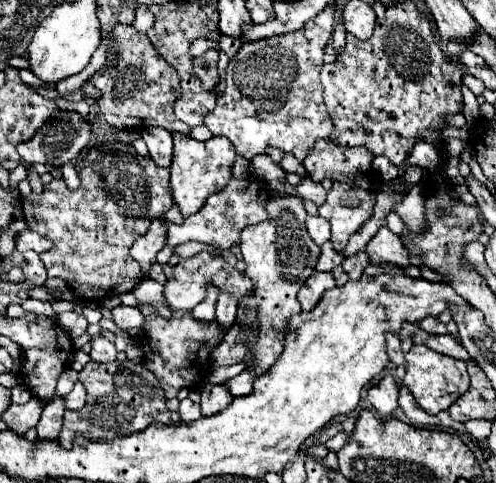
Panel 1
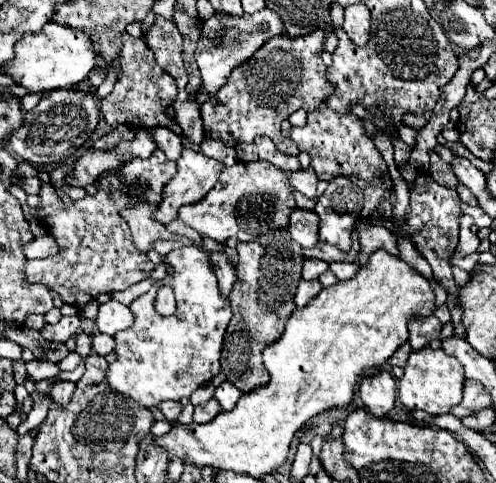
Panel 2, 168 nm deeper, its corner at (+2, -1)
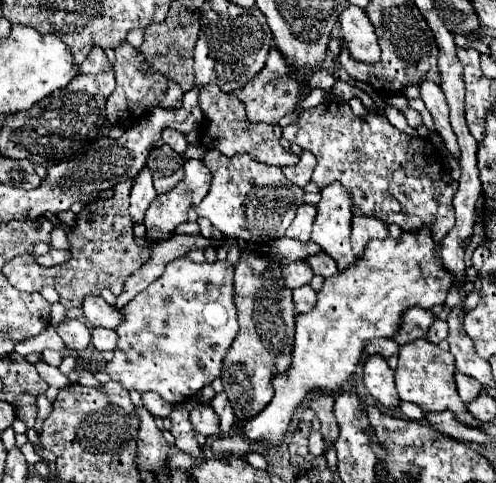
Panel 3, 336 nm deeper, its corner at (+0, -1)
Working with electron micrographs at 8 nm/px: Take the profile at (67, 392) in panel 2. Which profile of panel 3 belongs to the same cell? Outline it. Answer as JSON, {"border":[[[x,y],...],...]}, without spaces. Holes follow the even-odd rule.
{"border":[[[35,363],[35,367],[37,367],[37,371],[39,371],[39,375],[49,383],[49,385],[55,385],[55,387],[59,387],[59,389],[63,389],[67,383],[69,383],[69,379],[57,369],[57,367],[51,367],[51,365],[47,365],[47,363]]]}

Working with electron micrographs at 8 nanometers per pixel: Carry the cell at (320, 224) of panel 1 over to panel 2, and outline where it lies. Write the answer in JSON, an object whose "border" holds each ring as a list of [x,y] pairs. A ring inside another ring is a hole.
{"border":[[[295,209],[291,213],[289,231],[293,233],[293,241],[297,241],[301,247],[313,247],[319,243],[319,217],[313,211]]]}

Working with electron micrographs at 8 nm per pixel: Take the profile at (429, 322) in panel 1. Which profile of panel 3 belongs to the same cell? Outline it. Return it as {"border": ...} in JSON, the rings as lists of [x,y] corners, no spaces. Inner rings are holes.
{"border":[[[417,307],[407,309],[401,317],[399,333],[395,335],[397,345],[407,345],[419,337],[425,337],[433,321],[435,321],[435,317],[427,309],[417,309]]]}

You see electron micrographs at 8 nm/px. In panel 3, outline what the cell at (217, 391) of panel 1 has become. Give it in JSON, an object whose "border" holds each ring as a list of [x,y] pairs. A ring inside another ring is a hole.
{"border":[[[197,405],[191,411],[191,425],[195,427],[197,433],[205,437],[217,437],[219,435],[219,417],[211,413],[209,405]]]}

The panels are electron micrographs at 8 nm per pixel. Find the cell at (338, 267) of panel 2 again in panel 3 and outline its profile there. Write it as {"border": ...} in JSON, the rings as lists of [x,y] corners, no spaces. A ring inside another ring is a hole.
{"border":[[[325,253],[309,255],[305,261],[311,265],[311,269],[313,269],[315,275],[321,275],[321,277],[325,277],[325,279],[327,279],[327,277],[333,277],[333,275],[337,273],[335,261],[331,261],[331,257],[327,257]]]}

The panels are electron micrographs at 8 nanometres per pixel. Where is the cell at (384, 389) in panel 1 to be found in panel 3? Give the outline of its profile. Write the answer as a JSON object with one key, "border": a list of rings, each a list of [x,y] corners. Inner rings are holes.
{"border":[[[371,355],[365,361],[365,387],[385,409],[399,405],[395,389],[395,371],[387,365],[387,359],[381,355]]]}

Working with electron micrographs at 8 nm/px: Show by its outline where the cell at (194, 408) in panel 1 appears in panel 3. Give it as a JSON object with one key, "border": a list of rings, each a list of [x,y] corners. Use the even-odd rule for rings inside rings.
{"border":[[[149,391],[149,393],[143,393],[141,395],[143,397],[143,405],[151,411],[151,415],[155,415],[155,417],[167,417],[169,413],[171,413],[171,409],[173,409],[173,405],[167,405],[167,401],[163,401],[157,393],[153,393],[153,391]]]}

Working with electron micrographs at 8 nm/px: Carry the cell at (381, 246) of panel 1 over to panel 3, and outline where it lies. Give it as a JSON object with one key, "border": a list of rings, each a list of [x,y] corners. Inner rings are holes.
{"border":[[[355,215],[353,217],[353,231],[351,231],[351,247],[355,257],[359,257],[363,253],[363,247],[371,241],[371,239],[385,239],[387,227],[383,221],[379,221],[377,217],[365,217],[365,215]]]}

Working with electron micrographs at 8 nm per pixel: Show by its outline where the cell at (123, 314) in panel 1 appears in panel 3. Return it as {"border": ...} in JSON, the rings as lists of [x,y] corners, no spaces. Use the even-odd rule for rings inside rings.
{"border":[[[89,295],[83,299],[81,309],[85,307],[85,319],[89,321],[91,327],[105,327],[105,329],[115,329],[123,319],[117,309],[107,305],[101,297]]]}

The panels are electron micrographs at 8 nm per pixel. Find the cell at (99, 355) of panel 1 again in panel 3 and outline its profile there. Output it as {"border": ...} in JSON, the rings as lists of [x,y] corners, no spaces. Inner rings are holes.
{"border":[[[91,329],[91,343],[99,351],[113,351],[117,347],[117,333],[109,329]]]}

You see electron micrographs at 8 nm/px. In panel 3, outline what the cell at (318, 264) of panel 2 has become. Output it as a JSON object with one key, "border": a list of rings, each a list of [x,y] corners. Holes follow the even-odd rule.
{"border":[[[295,261],[295,263],[287,265],[287,267],[283,267],[281,277],[283,277],[283,281],[285,281],[285,285],[289,289],[295,289],[295,287],[307,285],[311,281],[313,273],[311,273],[311,267],[305,261]]]}

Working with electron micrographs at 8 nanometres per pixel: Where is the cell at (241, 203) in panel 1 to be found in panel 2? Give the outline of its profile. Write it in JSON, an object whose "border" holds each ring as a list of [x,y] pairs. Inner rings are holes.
{"border":[[[237,161],[233,167],[223,169],[219,183],[213,191],[207,193],[203,201],[199,201],[197,205],[181,207],[179,219],[187,227],[195,229],[201,237],[211,237],[221,243],[229,237],[241,237],[241,233],[243,241],[253,241],[253,237],[269,233],[269,229],[285,227],[293,209],[295,199],[289,187],[289,179],[285,173],[281,173],[281,169],[267,161]]]}

